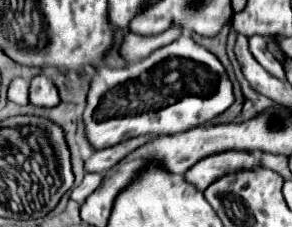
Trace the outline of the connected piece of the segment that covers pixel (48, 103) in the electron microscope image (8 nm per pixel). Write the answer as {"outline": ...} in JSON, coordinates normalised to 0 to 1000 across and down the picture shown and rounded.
{"outline":[[[147,322],[113,339],[106,392],[99,392],[99,436],[113,463],[147,463],[147,471],[188,471],[209,445],[188,366]]]}

